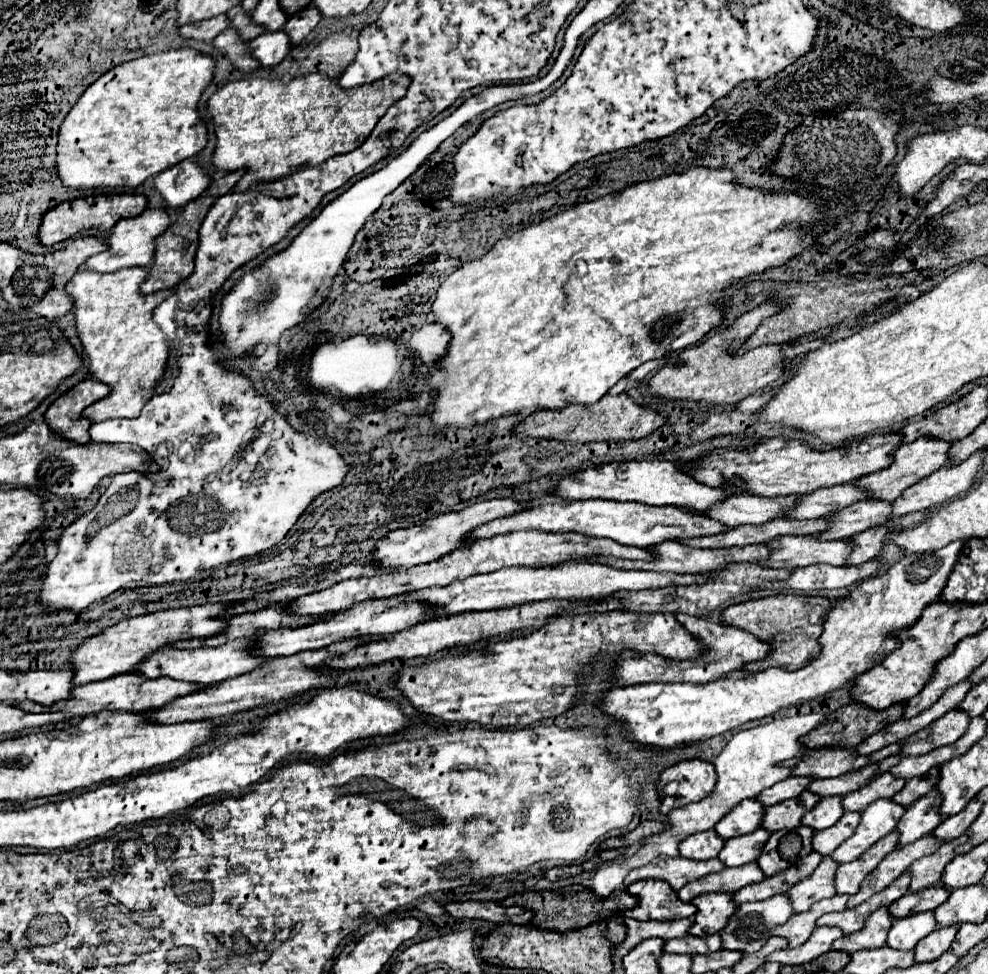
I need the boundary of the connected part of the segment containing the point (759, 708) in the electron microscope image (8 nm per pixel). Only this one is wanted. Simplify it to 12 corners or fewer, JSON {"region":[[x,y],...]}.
{"region":[[963,541],[833,607],[799,671],[613,687],[629,739],[677,747],[841,689],[939,599]]}

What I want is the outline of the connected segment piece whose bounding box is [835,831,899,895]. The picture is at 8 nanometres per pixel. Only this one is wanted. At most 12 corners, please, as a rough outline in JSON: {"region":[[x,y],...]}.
{"region":[[899,833],[885,835],[861,859],[843,863],[837,893],[857,893],[861,881],[897,849]]}

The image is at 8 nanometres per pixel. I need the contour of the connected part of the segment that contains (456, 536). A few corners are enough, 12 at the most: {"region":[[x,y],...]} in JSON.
{"region":[[491,499],[377,541],[373,561],[413,567],[469,547],[479,525],[525,511]]}

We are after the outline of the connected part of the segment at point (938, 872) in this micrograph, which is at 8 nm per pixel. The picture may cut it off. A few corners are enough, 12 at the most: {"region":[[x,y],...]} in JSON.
{"region":[[969,835],[951,839],[933,855],[909,867],[909,891],[921,891],[941,881],[945,865],[955,857],[955,847]]}

